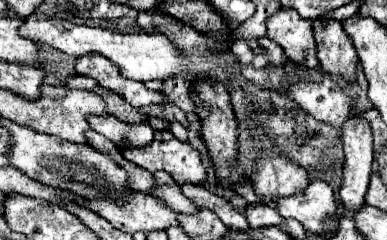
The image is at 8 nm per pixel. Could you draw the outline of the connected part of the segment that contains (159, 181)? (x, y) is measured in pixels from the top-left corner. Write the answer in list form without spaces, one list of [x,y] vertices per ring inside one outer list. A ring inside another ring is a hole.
[[[156,172],[156,188],[152,192],[152,196],[164,200],[172,210],[188,214],[188,212],[200,212],[200,208],[196,204],[192,204],[192,200],[188,200],[180,188],[180,184],[176,184],[176,180],[172,180],[172,176],[168,176],[166,172]]]

